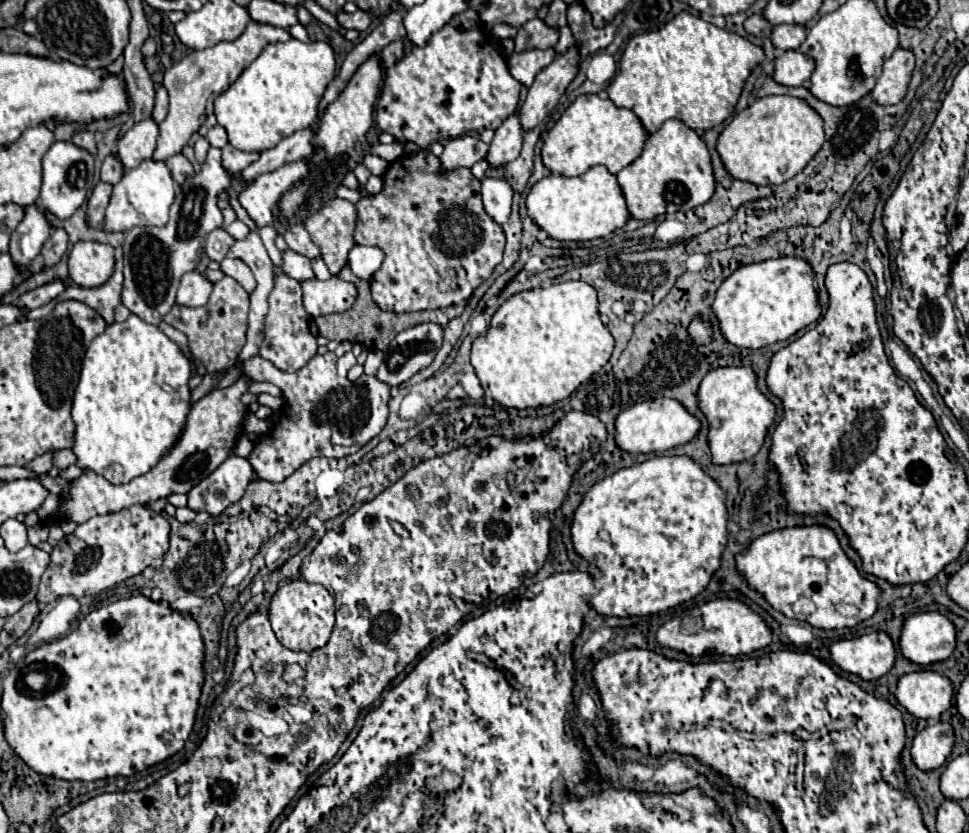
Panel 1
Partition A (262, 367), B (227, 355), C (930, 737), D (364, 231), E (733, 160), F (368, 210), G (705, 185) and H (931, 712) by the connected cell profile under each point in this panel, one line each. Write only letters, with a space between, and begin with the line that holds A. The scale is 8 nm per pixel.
A
B
C
D F
E
G
H

